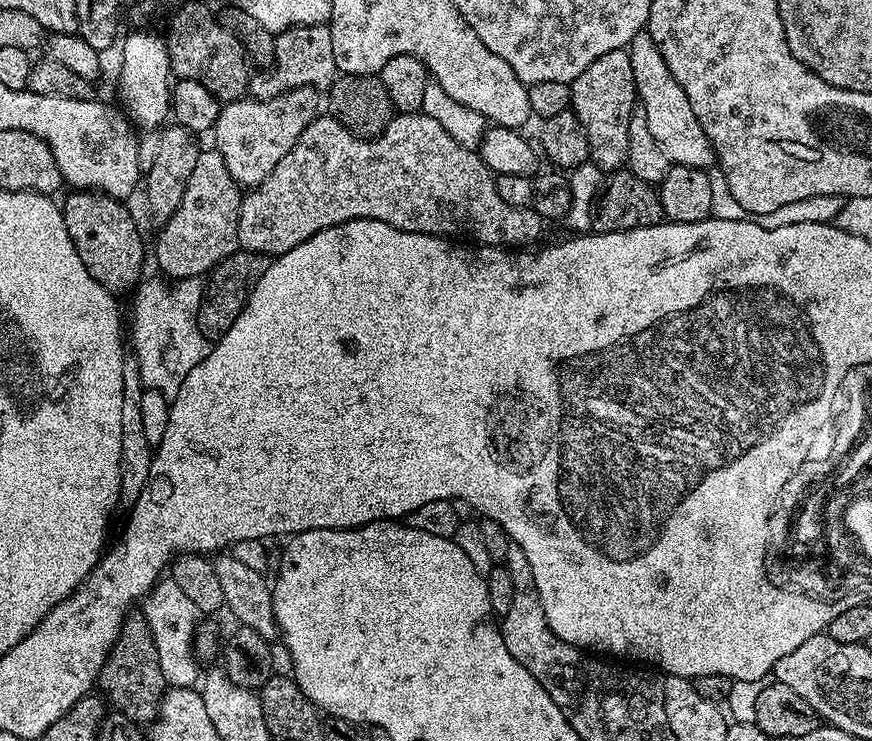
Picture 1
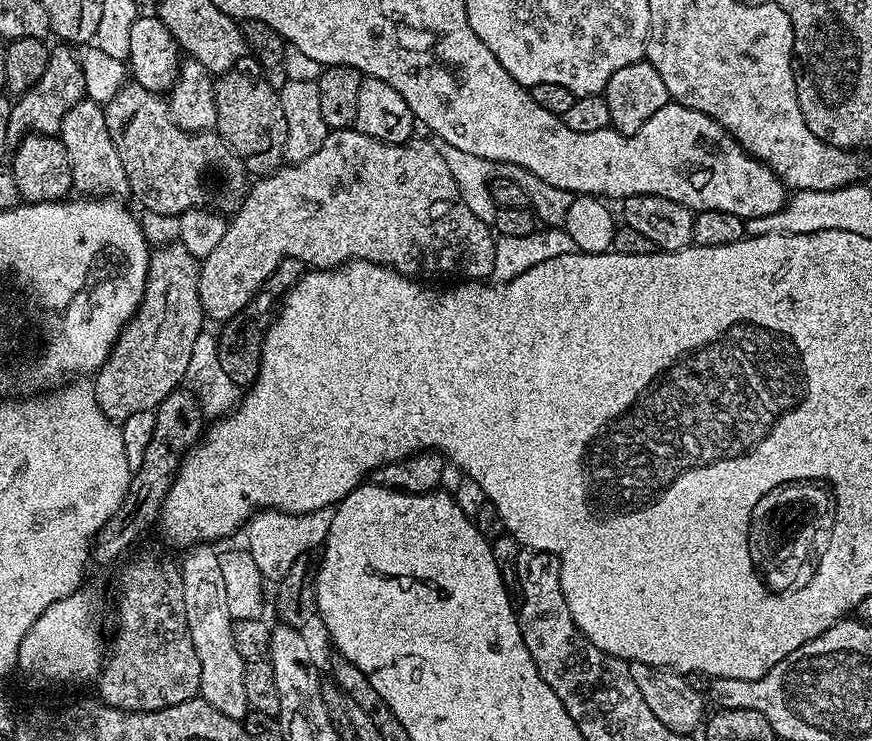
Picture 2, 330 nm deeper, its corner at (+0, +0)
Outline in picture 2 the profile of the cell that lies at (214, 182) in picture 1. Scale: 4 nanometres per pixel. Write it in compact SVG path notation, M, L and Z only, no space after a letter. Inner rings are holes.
M178 242L167 244L164 247L157 247L155 251L148 257L148 277L146 278L146 286L144 287L144 297L138 306L138 310L133 314L132 319L123 330L120 331L120 336L116 340L116 345L112 347L112 352L108 355L108 361L98 369L94 379L96 384L91 385L93 394L96 395L98 406L102 410L102 414L106 414L106 418L113 422L123 422L129 420L134 414L139 412L151 412L159 408L160 403L171 394L177 391L184 384L184 375L186 374L186 366L190 366L190 354L194 354L194 342L198 342L198 334L205 327L206 317L200 299L198 298L198 278L200 277L201 261L195 260L186 250L186 246L182 246Z

